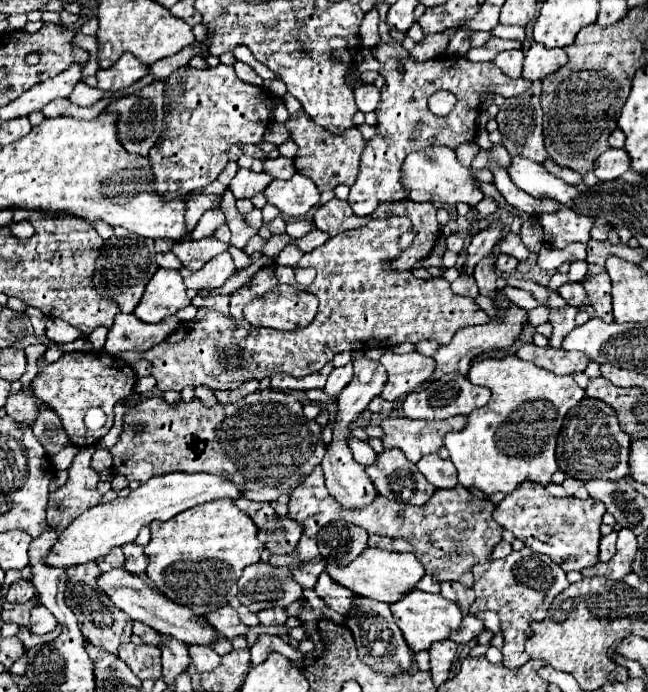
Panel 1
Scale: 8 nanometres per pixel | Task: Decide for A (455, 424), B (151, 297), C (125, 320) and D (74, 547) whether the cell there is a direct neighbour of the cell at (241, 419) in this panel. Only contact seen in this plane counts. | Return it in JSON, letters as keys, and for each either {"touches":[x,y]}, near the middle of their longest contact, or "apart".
{"A":"apart","B":"apart","C":"apart","D":{"touches":[200,471]}}

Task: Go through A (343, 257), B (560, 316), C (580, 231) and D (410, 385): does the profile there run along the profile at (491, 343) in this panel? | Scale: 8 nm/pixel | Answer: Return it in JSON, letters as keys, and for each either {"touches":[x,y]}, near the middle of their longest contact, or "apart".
{"A":{"touches":[465,327]},"B":"apart","C":"apart","D":{"touches":[435,367]}}

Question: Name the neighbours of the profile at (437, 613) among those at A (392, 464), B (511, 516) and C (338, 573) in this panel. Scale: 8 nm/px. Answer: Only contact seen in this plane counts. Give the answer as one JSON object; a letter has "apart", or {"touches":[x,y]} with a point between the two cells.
{"A":"apart","B":"apart","C":{"touches":[402,596]}}

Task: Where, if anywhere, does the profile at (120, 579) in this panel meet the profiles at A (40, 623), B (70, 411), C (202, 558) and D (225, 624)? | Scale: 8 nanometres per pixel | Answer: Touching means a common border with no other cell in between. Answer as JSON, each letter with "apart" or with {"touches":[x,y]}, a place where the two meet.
{"A":"apart","B":"apart","C":{"touches":[166,595]},"D":{"touches":[212,625]}}

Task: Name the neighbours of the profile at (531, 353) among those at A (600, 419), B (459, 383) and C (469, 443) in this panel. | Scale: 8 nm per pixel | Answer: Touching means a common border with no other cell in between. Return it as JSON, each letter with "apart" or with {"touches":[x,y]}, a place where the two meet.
{"A":"apart","B":"apart","C":{"touches":[541,367]}}

